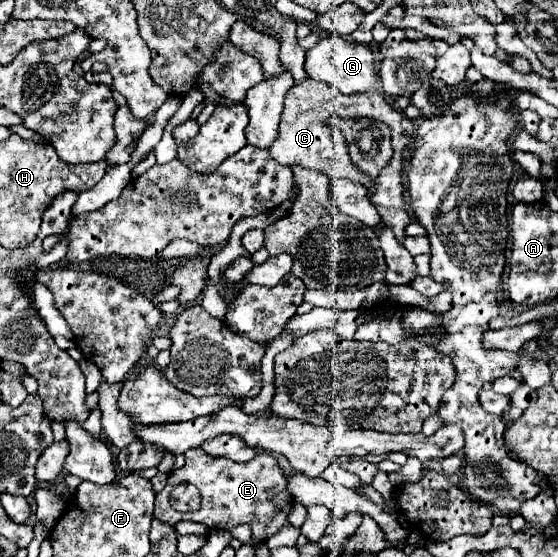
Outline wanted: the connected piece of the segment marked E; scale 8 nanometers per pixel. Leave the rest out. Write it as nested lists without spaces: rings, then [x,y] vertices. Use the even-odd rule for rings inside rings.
[[[195,447],[185,453],[185,465],[169,473],[165,489],[155,499],[155,517],[163,523],[177,525],[179,521],[195,521],[213,529],[231,531],[235,525],[247,523],[253,531],[253,541],[267,541],[285,523],[291,511],[291,497],[281,465],[269,453],[257,453],[247,463],[231,463],[223,457],[207,457],[203,449]],[[179,483],[193,483],[201,491],[201,509],[195,515],[183,515],[169,505],[169,489]]]

